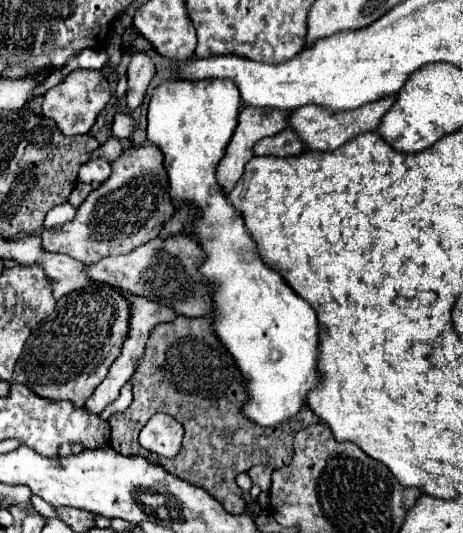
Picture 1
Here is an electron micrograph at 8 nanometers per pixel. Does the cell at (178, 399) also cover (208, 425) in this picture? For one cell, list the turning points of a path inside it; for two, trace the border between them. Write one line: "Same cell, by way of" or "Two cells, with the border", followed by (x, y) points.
Same cell, by way of (200, 405)

